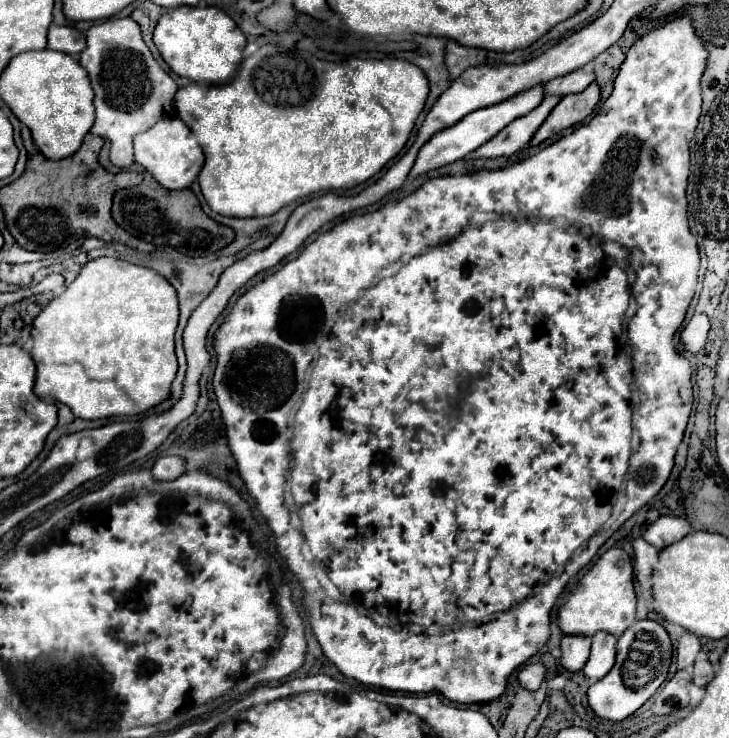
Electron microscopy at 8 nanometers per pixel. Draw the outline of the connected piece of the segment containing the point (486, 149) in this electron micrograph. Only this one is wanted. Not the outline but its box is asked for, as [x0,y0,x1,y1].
[474,95,560,157]

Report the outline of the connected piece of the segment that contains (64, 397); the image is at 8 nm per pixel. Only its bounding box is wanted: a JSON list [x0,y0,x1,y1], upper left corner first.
[32,257,178,421]

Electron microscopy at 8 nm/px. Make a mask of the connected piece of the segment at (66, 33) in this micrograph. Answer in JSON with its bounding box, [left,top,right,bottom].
[48,25,86,55]

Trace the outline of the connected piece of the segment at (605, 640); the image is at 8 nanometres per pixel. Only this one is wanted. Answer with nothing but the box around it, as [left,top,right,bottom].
[584,631,616,681]

